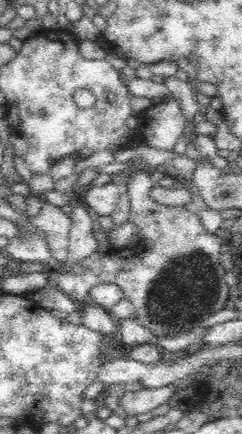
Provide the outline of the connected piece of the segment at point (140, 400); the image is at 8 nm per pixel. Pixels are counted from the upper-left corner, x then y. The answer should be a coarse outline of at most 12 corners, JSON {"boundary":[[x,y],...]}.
{"boundary":[[174,385],[126,389],[120,407],[128,416],[147,418],[170,403]]}

